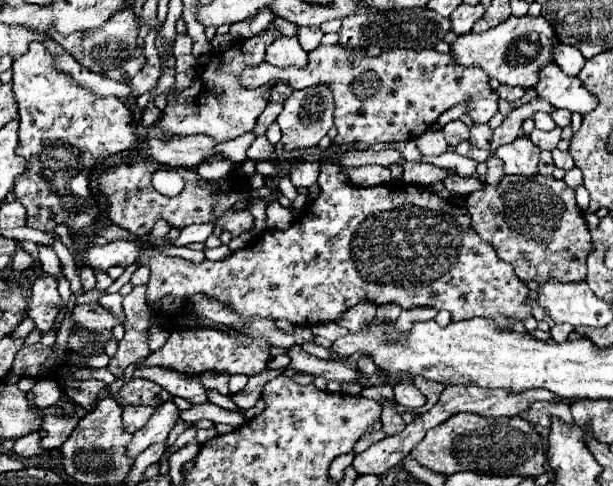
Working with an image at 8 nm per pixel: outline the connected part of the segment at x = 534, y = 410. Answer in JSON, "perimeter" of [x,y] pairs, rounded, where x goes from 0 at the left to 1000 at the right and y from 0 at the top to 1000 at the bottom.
{"perimeter":[[[869,827],[860,848],[847,852],[850,860],[860,860],[866,872],[879,872],[886,881],[896,881],[899,860],[918,860],[918,868],[935,868],[935,856],[928,848],[928,831],[909,831],[909,827]]]}

